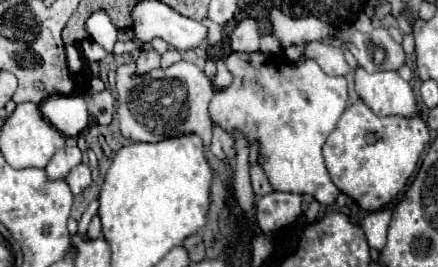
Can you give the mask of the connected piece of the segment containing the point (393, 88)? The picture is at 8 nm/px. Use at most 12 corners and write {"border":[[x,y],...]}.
{"border":[[358,66],[358,96],[376,116],[420,112],[414,90],[392,70]]}

